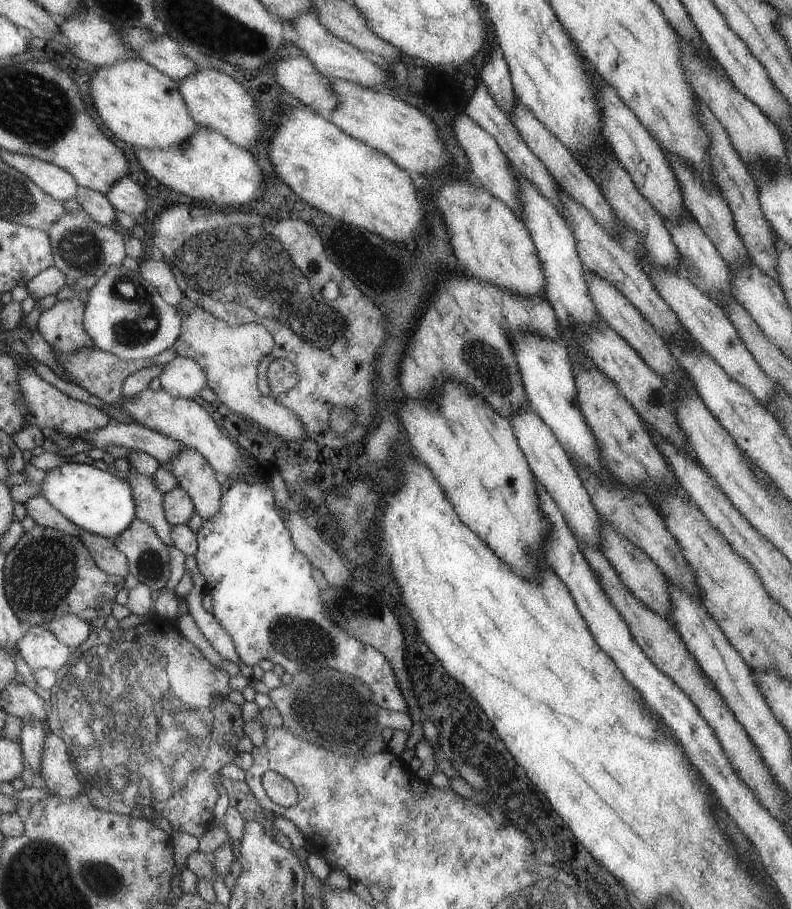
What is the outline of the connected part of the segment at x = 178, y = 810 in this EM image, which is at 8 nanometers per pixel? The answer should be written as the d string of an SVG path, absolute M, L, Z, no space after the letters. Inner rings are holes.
M156 614L149 617L146 622L142 622L133 628L117 628L110 632L104 627L91 627L89 636L72 650L69 658L67 658L67 662L63 664L63 667L59 668L55 676L55 683L50 689L49 708L52 712L49 712L47 720L42 722L43 733L45 735L55 734L66 746L71 768L74 769L75 776L77 776L77 780L81 784L82 793L87 796L91 805L107 813L116 813L131 816L132 818L143 817L149 820L155 817L163 818L169 822L173 831L187 833L196 839L201 838L202 833L208 829L211 823L213 805L218 797L217 791L213 787L213 775L224 764L227 764L235 757L237 754L236 744L244 735L244 730L242 729L244 721L241 719L240 706L231 703L226 698L230 692L228 683L230 676L208 662L201 655L199 649L183 637L175 621L161 619ZM219 694L222 696L222 702L214 705L211 703L211 699Z

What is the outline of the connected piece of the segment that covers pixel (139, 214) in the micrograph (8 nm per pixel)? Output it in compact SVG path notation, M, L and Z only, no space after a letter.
M123 176L117 182L113 182L105 196L116 212L123 212L138 220L143 218L145 194L135 182L131 182L128 176Z

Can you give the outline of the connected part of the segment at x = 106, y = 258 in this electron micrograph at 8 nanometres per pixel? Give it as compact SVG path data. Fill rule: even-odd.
M82 210L67 211L49 226L45 234L51 244L53 267L57 268L71 283L81 280L87 274L99 279L109 266L121 265L127 256L121 234L108 226L100 226Z

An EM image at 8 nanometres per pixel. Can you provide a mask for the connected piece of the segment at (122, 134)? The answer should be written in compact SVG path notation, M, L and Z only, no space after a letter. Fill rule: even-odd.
M136 56L100 66L88 83L93 110L111 134L125 144L147 150L167 150L183 146L197 128L179 94L178 84Z

